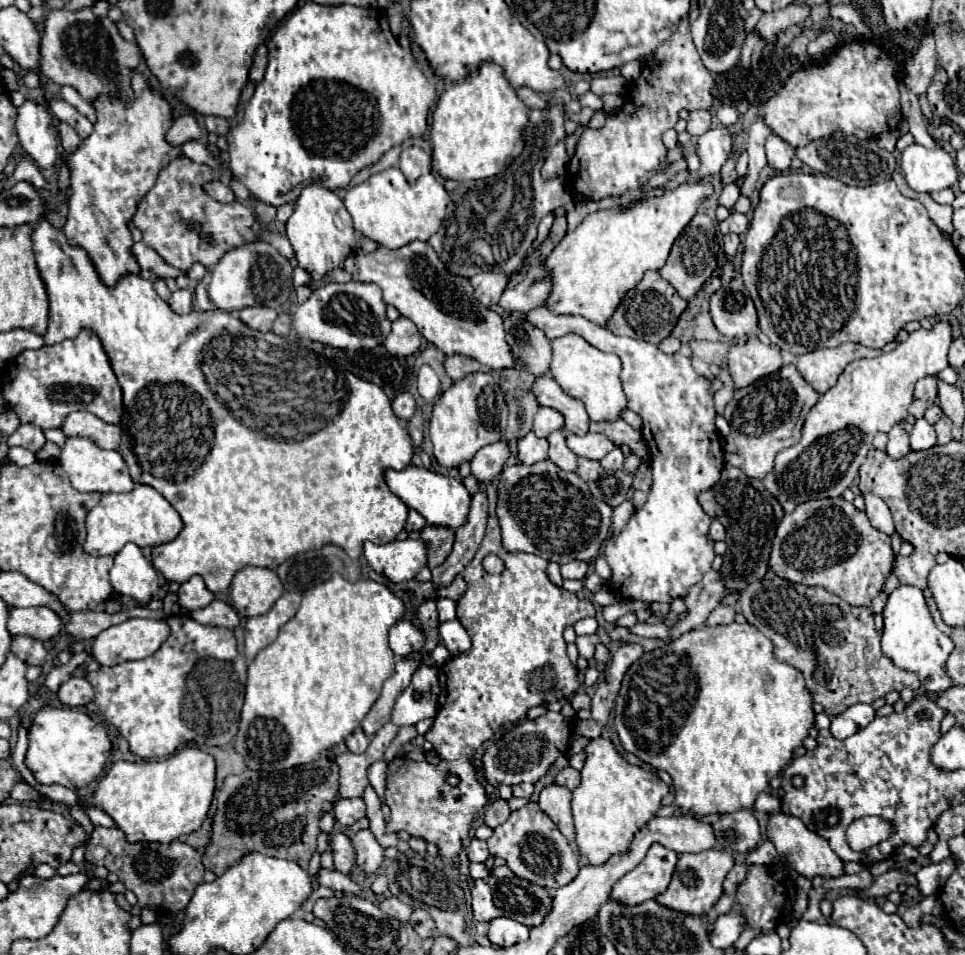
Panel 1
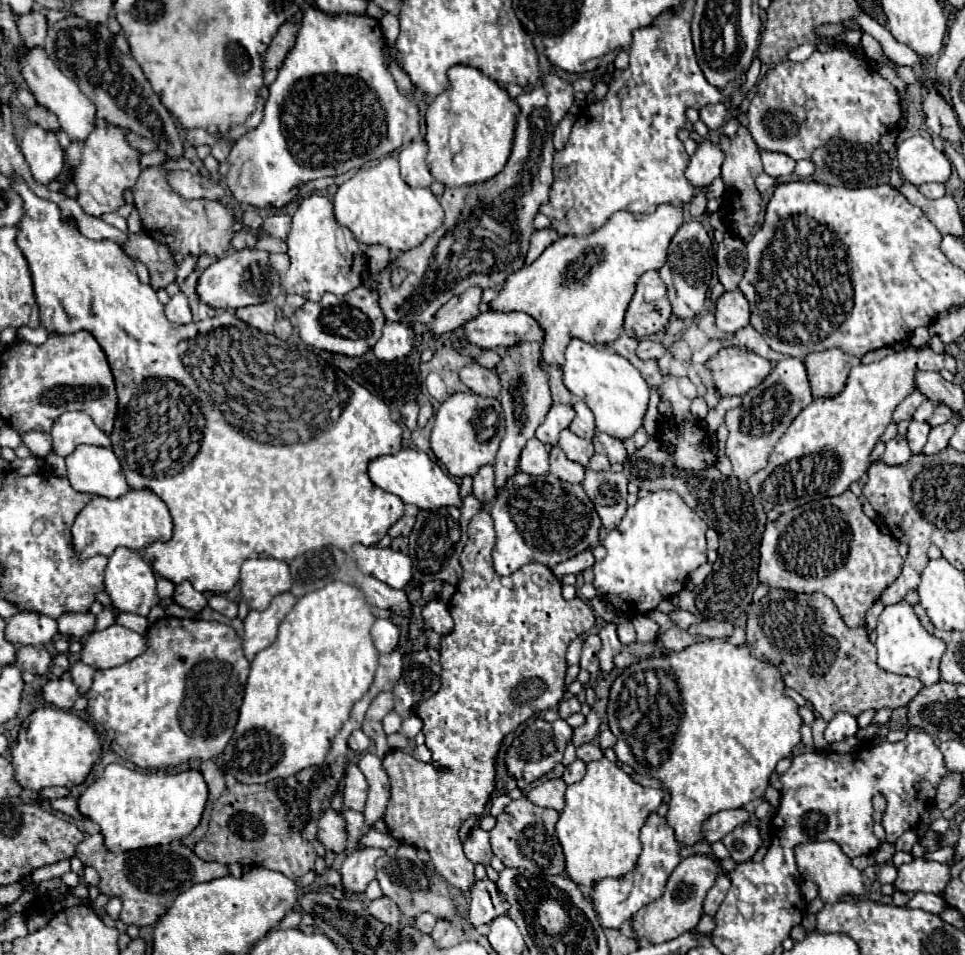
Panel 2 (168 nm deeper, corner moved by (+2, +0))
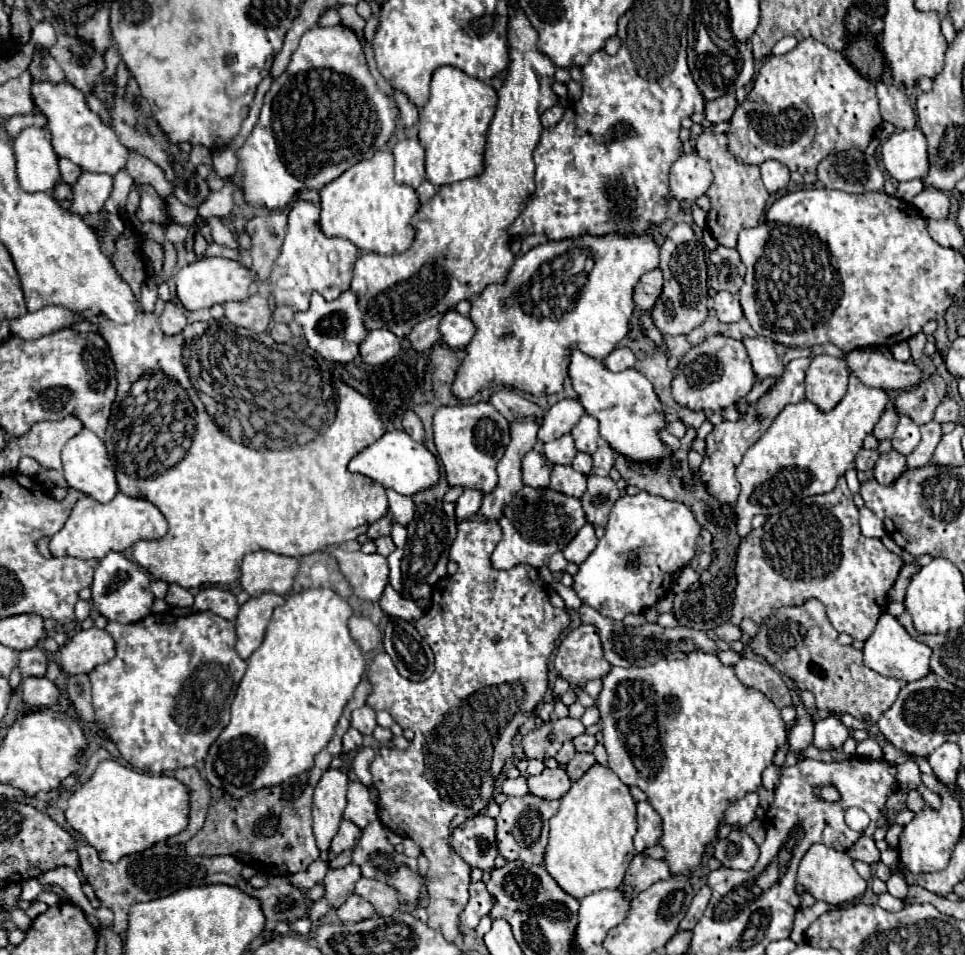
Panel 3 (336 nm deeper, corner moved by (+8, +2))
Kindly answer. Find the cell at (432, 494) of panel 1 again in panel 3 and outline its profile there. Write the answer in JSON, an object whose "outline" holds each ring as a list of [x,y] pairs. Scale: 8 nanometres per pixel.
{"outline":[[[387,430],[375,444],[367,446],[349,462],[349,470],[369,476],[385,488],[393,488],[405,496],[427,490],[439,480],[439,466],[435,456],[423,444],[411,440],[411,436],[407,436],[407,432],[403,430]]]}

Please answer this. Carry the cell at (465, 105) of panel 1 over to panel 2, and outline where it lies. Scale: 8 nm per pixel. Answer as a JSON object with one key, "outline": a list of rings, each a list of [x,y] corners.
{"outline":[[[453,66],[447,76],[449,88],[439,94],[425,112],[429,172],[445,186],[485,182],[493,174],[499,174],[509,160],[519,106],[505,88],[499,88],[495,80],[473,66]]]}

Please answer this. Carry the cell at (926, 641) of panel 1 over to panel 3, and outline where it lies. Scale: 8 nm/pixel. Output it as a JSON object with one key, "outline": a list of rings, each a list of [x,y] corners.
{"outline":[[[883,612],[883,616],[877,622],[875,632],[865,640],[865,646],[863,646],[863,662],[867,668],[875,670],[881,676],[897,678],[903,682],[915,682],[915,680],[921,680],[923,676],[927,676],[927,672],[931,672],[929,656],[931,656],[931,648],[927,648],[925,644],[911,638],[907,634],[907,630],[899,624],[899,620],[895,616],[891,616],[889,612]]]}

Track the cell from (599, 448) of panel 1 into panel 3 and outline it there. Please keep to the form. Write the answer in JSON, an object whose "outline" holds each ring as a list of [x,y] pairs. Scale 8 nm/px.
{"outline":[[[565,434],[553,442],[547,442],[543,450],[545,450],[545,458],[551,464],[571,464],[571,460],[575,458],[575,452],[577,452],[571,434]]]}

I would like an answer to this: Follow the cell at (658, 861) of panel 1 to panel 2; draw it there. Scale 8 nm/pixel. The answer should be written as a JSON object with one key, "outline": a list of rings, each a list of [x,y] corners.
{"outline":[[[651,814],[647,818],[645,826],[641,828],[641,844],[643,844],[643,852],[639,856],[637,866],[631,872],[627,872],[621,878],[599,880],[597,886],[591,892],[593,900],[597,902],[595,908],[597,908],[599,916],[601,916],[601,924],[605,928],[619,928],[623,922],[631,920],[631,916],[641,906],[647,906],[649,902],[657,900],[663,894],[663,890],[665,890],[667,878],[675,870],[675,866],[681,862],[681,858],[679,858],[681,844],[677,842],[673,828],[659,814]]]}

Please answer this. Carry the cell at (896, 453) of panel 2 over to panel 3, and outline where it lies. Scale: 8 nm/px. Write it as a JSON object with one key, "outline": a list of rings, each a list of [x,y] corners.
{"outline":[[[891,450],[889,454],[881,454],[875,464],[875,480],[879,484],[893,484],[905,472],[905,456]]]}

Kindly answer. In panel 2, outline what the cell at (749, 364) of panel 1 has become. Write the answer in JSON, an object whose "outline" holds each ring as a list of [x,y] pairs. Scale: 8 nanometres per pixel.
{"outline":[[[735,346],[721,348],[709,362],[707,368],[713,374],[713,382],[723,396],[743,396],[749,388],[759,386],[771,372],[773,364],[755,352],[741,350]]]}

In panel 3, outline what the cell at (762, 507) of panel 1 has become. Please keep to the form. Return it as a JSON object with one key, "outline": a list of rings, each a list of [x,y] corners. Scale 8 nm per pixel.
{"outline":[[[685,446],[679,452],[673,452],[669,458],[661,460],[661,464],[655,468],[629,462],[623,456],[615,458],[615,468],[619,470],[621,478],[629,486],[637,486],[639,490],[645,490],[649,494],[657,494],[667,500],[677,500],[677,502],[687,504],[695,512],[697,522],[713,534],[713,564],[711,564],[711,568],[701,572],[699,582],[695,582],[689,590],[675,594],[673,612],[675,612],[679,626],[687,626],[687,628],[695,628],[695,630],[713,630],[713,628],[729,622],[731,604],[733,604],[733,596],[735,596],[735,578],[731,576],[731,572],[735,570],[735,548],[739,544],[739,536],[735,532],[733,508],[719,504],[719,500],[715,500],[703,488],[699,476],[689,470]]]}

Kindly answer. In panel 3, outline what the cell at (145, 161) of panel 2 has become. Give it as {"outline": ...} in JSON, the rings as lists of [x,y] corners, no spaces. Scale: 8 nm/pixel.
{"outline":[[[39,82],[31,86],[33,98],[37,108],[47,116],[47,128],[53,136],[53,148],[57,156],[69,158],[73,164],[77,164],[85,172],[107,172],[117,174],[125,162],[127,162],[127,148],[119,142],[115,132],[101,122],[101,118],[89,110],[89,106],[83,100],[83,94],[63,82],[63,84],[51,84],[51,82]]]}

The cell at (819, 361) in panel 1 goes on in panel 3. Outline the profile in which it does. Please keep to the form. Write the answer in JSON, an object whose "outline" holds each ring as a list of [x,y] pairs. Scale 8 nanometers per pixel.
{"outline":[[[827,354],[815,356],[807,370],[807,400],[813,402],[821,412],[833,410],[847,392],[847,364],[841,358]]]}

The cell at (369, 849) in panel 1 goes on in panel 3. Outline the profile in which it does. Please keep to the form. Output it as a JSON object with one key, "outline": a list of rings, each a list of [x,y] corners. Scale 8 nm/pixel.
{"outline":[[[347,864],[341,870],[329,870],[327,876],[323,878],[325,898],[329,906],[337,908],[339,904],[343,904],[343,900],[347,900],[347,896],[353,894],[355,882],[359,878],[361,878],[361,872],[359,872],[359,866],[355,864]]]}

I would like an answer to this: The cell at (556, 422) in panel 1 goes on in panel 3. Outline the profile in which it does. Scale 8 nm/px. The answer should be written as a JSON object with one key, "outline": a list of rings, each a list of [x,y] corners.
{"outline":[[[561,400],[551,410],[545,412],[545,420],[539,426],[539,440],[551,442],[563,434],[569,434],[579,418],[585,414],[585,408],[579,400]]]}

